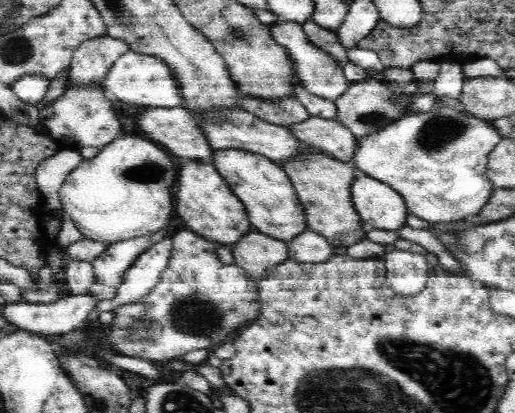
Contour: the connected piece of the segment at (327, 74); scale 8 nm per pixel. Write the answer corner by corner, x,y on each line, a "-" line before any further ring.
279,19
276,24
270,26
270,33
275,42
287,47
288,54
291,54
291,59
295,62
296,78
299,78
300,84
307,92
333,101
348,89
350,83
345,79
339,63
325,54
325,51
317,49
313,43
307,41
307,35
303,32
299,22
287,22

